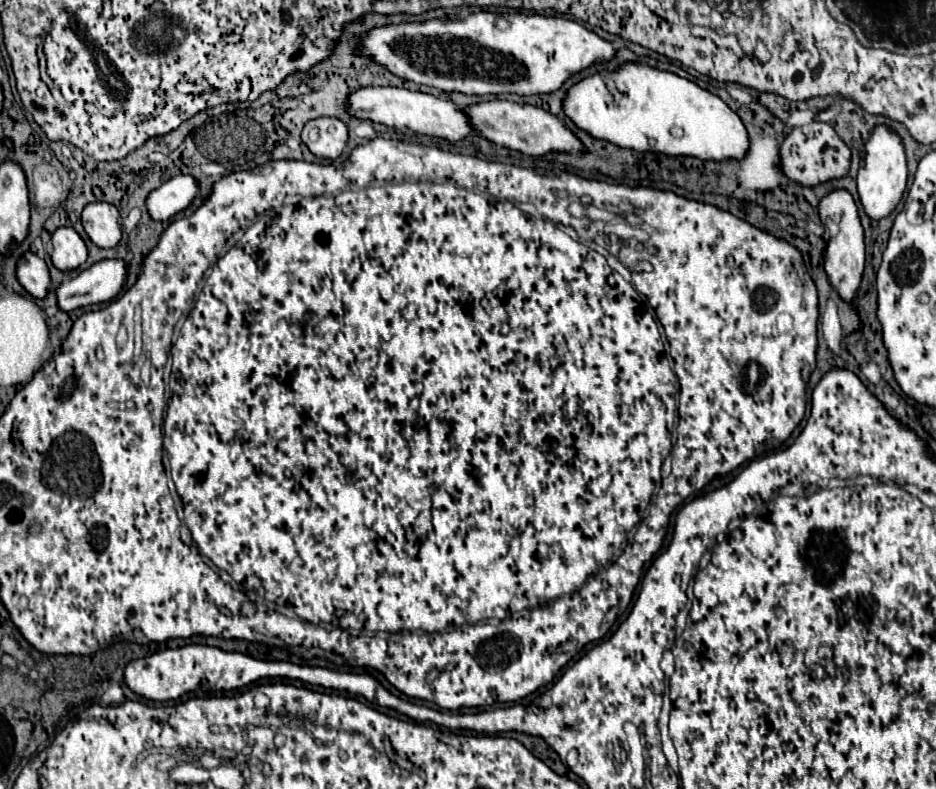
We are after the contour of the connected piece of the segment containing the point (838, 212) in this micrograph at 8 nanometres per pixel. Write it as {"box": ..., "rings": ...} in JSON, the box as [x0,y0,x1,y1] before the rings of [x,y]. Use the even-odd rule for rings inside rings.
{"box":[820,189,864,303],"rings":[[[844,189],[832,191],[826,195],[820,203],[820,217],[822,221],[832,221],[836,229],[832,231],[828,225],[824,225],[824,241],[826,241],[826,251],[824,251],[824,271],[828,275],[830,285],[834,291],[840,295],[842,301],[852,303],[858,295],[860,281],[862,281],[862,271],[864,271],[864,231],[860,225],[858,209],[852,199],[852,195]]]}

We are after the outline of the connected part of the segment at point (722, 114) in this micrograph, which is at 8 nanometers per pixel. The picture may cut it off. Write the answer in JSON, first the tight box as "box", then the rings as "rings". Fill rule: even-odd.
{"box":[564,65,748,161],"rings":[[[626,65],[618,73],[612,73],[614,87],[620,91],[620,99],[612,99],[602,75],[592,75],[576,83],[564,99],[566,115],[586,133],[596,139],[612,141],[618,147],[634,149],[634,151],[652,151],[652,153],[668,153],[672,157],[688,155],[700,157],[702,161],[726,161],[740,159],[748,153],[748,131],[742,119],[716,95],[698,87],[696,83],[682,79],[674,73],[658,71],[648,65]]]}

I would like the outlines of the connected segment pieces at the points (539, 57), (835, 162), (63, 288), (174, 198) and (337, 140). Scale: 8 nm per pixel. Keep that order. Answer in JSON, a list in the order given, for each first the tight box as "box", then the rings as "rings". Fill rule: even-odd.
[{"box":[360,11,616,95],"rings":[[[478,11],[466,19],[432,19],[424,23],[402,23],[372,29],[362,35],[360,53],[374,57],[376,63],[384,65],[398,77],[408,81],[436,87],[444,93],[464,93],[464,95],[546,95],[558,91],[566,79],[592,67],[596,61],[614,59],[616,51],[610,41],[598,37],[594,31],[582,27],[578,21],[564,17],[542,17],[542,15],[524,15],[524,13],[506,13],[494,15]]]},{"box":[780,121,850,187],"rings":[[[810,121],[798,129],[792,129],[780,145],[782,173],[804,187],[816,187],[830,179],[846,177],[850,171],[850,157],[850,147],[840,139],[832,125],[822,121]]]},{"box":[58,259,128,311],"rings":[[[102,259],[58,287],[58,307],[62,311],[72,311],[78,307],[112,301],[122,291],[126,273],[128,261]]]},{"box":[146,175,198,221],"rings":[[[176,175],[170,181],[166,181],[162,187],[154,189],[148,199],[146,207],[152,219],[166,221],[172,215],[188,209],[198,195],[198,185],[192,175]]]},{"box":[302,117,348,159],"rings":[[[336,117],[312,119],[304,125],[302,141],[316,157],[336,159],[346,147],[348,127]]]}]

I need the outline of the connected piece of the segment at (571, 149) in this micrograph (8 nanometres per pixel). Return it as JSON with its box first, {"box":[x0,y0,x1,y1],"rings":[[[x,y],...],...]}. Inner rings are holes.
{"box":[464,101,580,157],"rings":[[[486,101],[472,105],[464,109],[470,115],[472,127],[478,135],[486,137],[488,141],[494,141],[496,145],[516,149],[524,155],[542,157],[546,153],[558,151],[558,153],[580,153],[580,141],[576,141],[576,135],[552,113],[532,107],[532,105],[518,105],[514,101]]]}

